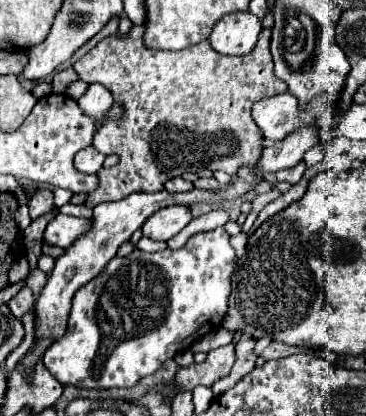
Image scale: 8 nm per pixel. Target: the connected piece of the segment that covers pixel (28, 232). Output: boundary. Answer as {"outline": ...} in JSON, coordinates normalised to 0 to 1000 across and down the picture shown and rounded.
{"outline":[[[148,498],[139,510],[107,519],[101,529],[85,534],[79,548],[63,553],[63,577],[68,577],[68,615],[79,625],[79,649],[101,644],[101,625],[112,615],[112,577],[117,577],[117,553],[123,543],[145,529],[145,519],[161,512],[158,500]]]}

